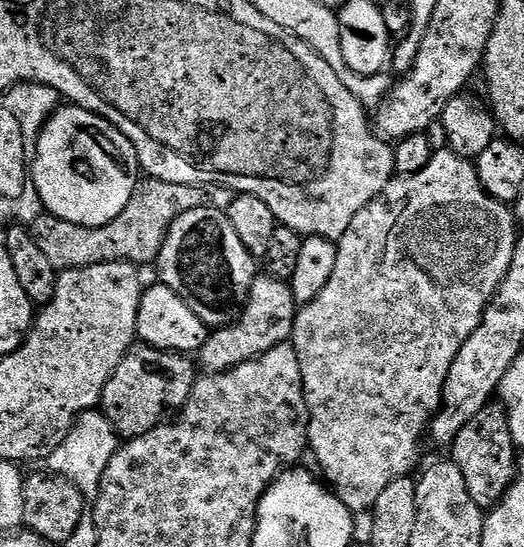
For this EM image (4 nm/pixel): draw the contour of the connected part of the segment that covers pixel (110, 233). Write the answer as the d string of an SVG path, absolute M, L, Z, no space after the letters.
M146 177L139 180L132 191L128 207L124 207L124 211L120 211L120 215L116 215L116 219L107 225L84 227L68 223L59 217L43 215L33 221L32 234L36 247L44 251L44 255L52 262L52 267L59 271L113 261L128 261L131 265L145 267L149 261L150 264L157 262L164 239L180 215L197 209L225 211L234 202L235 196L231 189L219 185L164 183L155 177Z

